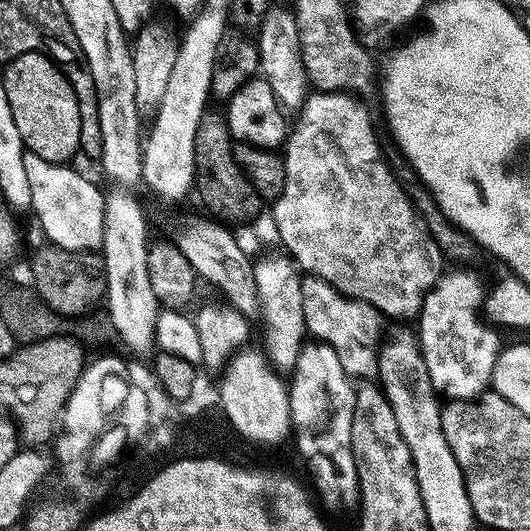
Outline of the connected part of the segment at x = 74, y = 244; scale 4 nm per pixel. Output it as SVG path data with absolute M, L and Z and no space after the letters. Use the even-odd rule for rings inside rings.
M25 150L23 162L26 166L30 190L32 190L32 211L36 213L38 221L53 246L74 252L97 252L104 243L105 235L105 211L106 198L104 191L88 183L87 179L78 172L72 170L71 166L52 164L41 156Z

